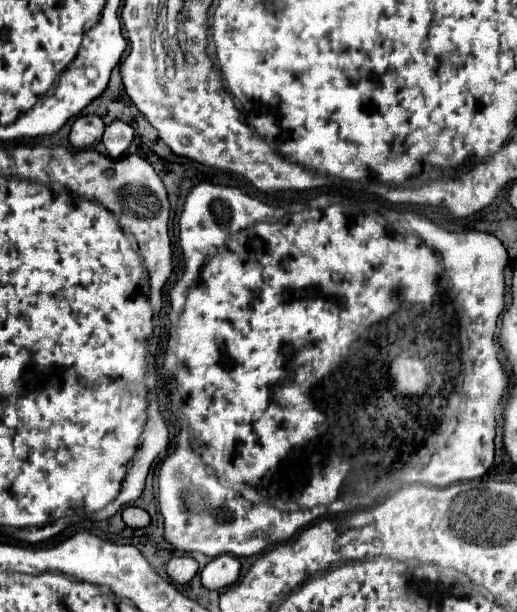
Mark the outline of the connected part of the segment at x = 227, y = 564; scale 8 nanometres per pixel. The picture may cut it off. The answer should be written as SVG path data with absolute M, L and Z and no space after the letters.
M222 554L206 564L200 572L202 586L208 590L220 590L232 586L240 576L240 562L230 554Z

